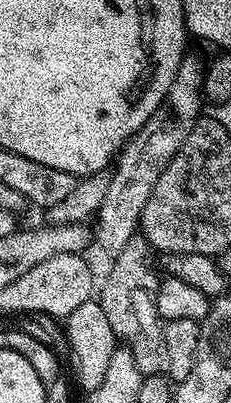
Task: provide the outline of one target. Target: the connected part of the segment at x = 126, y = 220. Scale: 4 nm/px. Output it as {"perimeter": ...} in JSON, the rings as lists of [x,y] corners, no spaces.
{"perimeter":[[[185,55],[174,75],[174,83],[170,83],[166,108],[150,115],[150,119],[129,139],[128,144],[118,154],[118,160],[110,173],[109,190],[106,191],[105,201],[94,217],[95,244],[100,244],[104,249],[119,251],[126,247],[130,238],[137,236],[140,212],[142,207],[146,207],[146,199],[150,199],[150,191],[154,191],[154,183],[162,179],[162,171],[166,171],[178,147],[186,143],[186,135],[190,135],[194,123],[200,120],[202,116],[200,108],[205,108],[205,105],[204,65],[198,58]]]}

